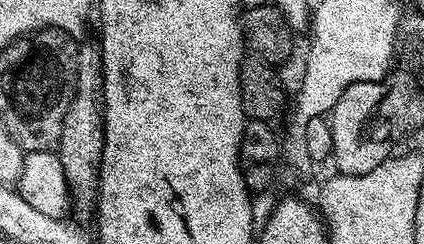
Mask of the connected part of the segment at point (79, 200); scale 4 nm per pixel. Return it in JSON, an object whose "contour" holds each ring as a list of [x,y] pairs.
{"contour":[[[84,43],[80,47],[75,96],[69,102],[69,110],[65,110],[57,151],[73,197],[73,212],[83,220],[90,216],[92,219],[97,208],[99,163],[103,153],[103,54],[98,43]]]}

